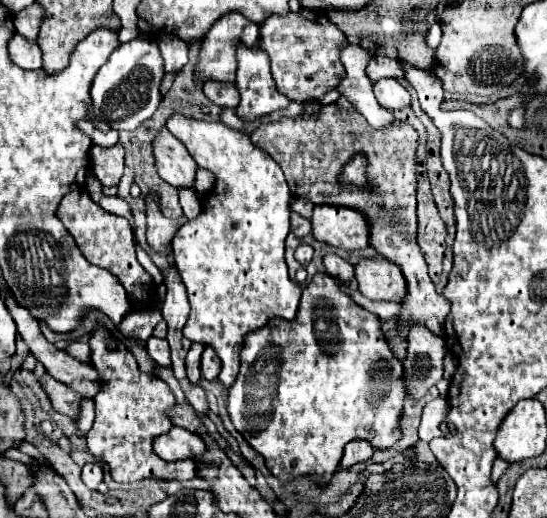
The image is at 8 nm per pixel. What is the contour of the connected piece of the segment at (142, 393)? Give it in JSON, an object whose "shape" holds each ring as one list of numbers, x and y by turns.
{"shape":[[99,327,91,339,91,363,105,379,101,391,95,397,95,423,87,433,89,451,109,465,109,473,117,483,131,483,141,479,167,479,187,481,197,477,197,463,192,458,181,461,161,461,153,453,153,439,173,425,165,413,175,405,175,397,165,381,149,377,139,371,139,365,125,345,117,345,117,351,107,349,109,333]]}

